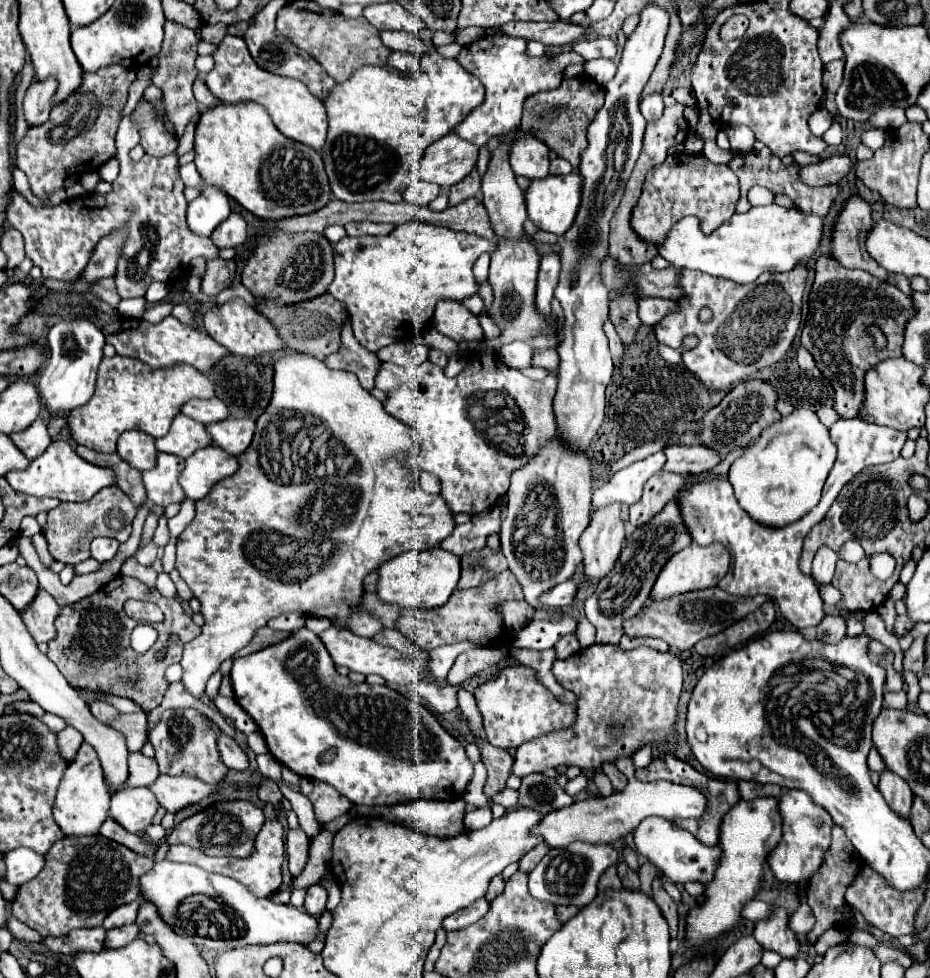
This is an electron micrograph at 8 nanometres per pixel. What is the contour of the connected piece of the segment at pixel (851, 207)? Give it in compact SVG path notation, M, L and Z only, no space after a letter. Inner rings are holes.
M851 194L835 218L831 252L845 268L859 268L879 280L887 280L887 270L865 250L865 232L869 232L871 226L871 206L859 194Z

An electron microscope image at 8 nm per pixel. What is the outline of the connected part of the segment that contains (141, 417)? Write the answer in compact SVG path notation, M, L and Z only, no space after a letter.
M127 356L103 358L97 390L89 404L75 408L67 416L67 426L77 444L91 450L113 454L117 450L117 438L125 430L141 430L153 438L165 436L175 414L179 414L181 404L191 398L211 398L213 384L197 368L189 364L175 364L171 368L149 368L145 362Z

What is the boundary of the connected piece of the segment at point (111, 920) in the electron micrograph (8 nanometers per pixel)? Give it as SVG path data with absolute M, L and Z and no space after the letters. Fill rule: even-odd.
M139 900L115 908L115 910L105 918L103 928L105 928L105 930L111 930L111 928L125 926L125 924L133 924L135 918L137 918L137 910L139 910Z

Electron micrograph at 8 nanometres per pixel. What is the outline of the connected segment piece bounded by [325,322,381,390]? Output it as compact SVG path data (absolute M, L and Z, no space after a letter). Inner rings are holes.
M345 322L341 330L341 348L337 354L331 354L325 360L325 364L335 370L349 370L357 374L361 386L365 390L373 390L375 374L381 362L373 352L369 352L367 348L361 348L361 344L353 336L351 322Z

